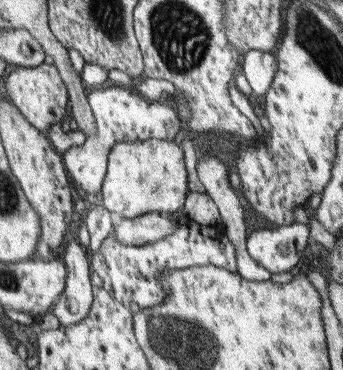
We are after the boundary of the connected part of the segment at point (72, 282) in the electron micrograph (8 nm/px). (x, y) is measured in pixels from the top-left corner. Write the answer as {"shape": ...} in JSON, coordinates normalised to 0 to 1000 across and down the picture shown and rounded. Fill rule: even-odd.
{"shape":[[[201,654],[187,686],[192,773],[152,838],[178,878],[239,870],[268,835],[271,770],[257,686],[222,654]]]}

